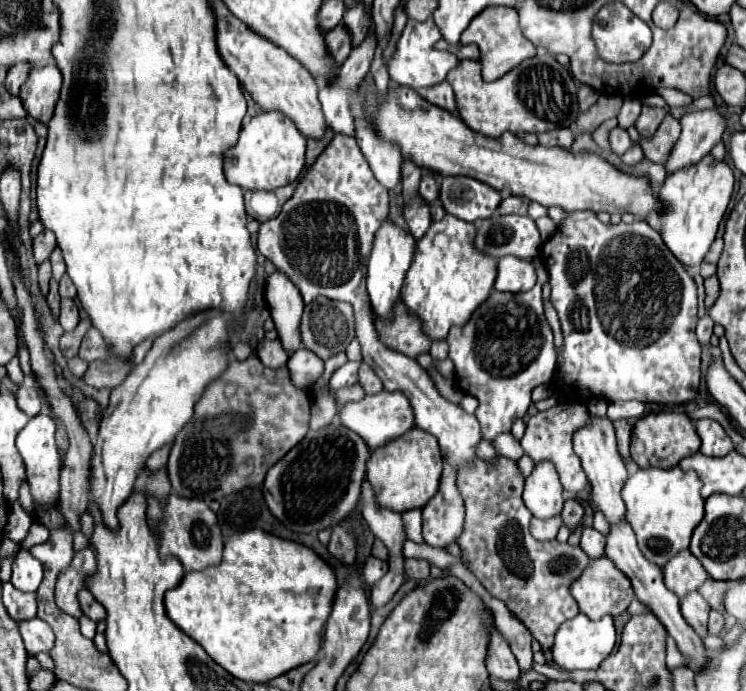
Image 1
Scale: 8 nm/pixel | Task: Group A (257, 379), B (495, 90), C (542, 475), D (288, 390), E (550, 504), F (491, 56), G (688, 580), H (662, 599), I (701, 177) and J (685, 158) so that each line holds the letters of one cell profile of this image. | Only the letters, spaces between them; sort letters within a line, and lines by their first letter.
A D
B
C E
F
G
H
I
J

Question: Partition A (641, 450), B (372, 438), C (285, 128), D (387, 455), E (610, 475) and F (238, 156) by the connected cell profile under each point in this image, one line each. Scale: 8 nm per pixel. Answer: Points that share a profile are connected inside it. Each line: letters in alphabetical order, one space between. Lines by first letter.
A
B
C F
D
E

